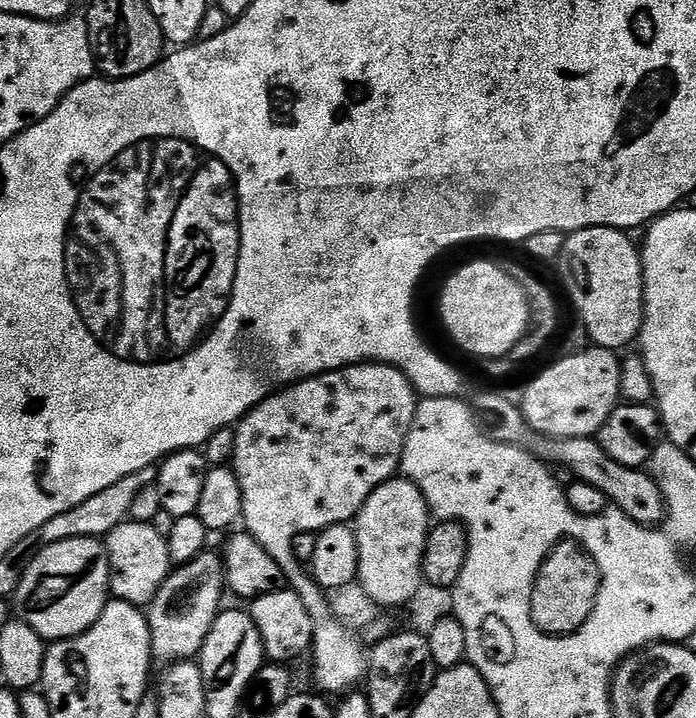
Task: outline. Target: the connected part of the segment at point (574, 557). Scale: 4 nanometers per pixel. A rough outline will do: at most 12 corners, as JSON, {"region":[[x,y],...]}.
{"region":[[562,534],[530,590],[538,634],[596,615],[599,561]]}

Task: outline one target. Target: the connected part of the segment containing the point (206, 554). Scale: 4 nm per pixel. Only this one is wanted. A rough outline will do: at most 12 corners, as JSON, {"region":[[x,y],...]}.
{"region":[[224,557],[168,573],[147,605],[161,665],[199,657],[226,596]]}

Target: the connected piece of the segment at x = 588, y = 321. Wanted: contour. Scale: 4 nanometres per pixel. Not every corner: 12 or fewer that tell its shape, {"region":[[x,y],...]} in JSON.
{"region":[[583,228],[558,267],[597,348],[644,324],[640,248],[619,228]]}

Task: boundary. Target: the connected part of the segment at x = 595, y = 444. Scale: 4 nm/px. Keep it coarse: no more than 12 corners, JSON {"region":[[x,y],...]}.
{"region":[[599,439],[555,447],[577,481],[602,490],[634,523],[665,519],[662,490],[644,468],[622,466]]}

